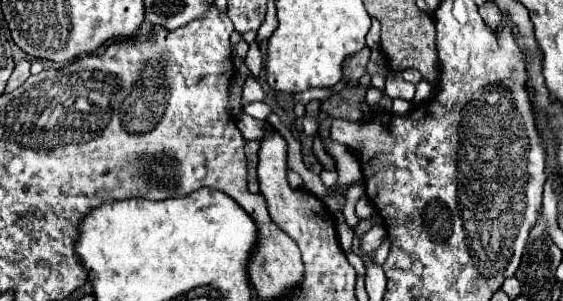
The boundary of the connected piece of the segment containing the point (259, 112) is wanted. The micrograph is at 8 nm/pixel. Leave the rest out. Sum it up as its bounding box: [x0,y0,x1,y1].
[243,102,272,120]

